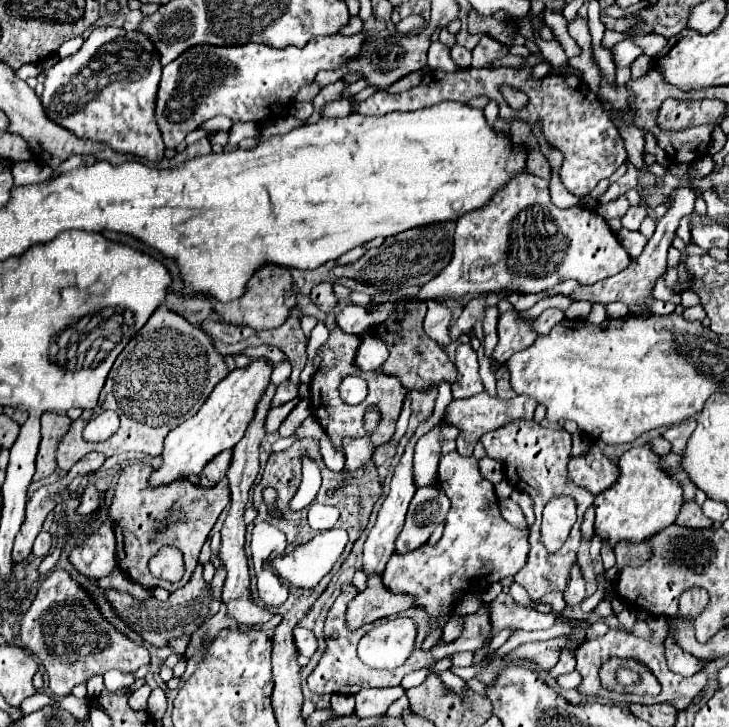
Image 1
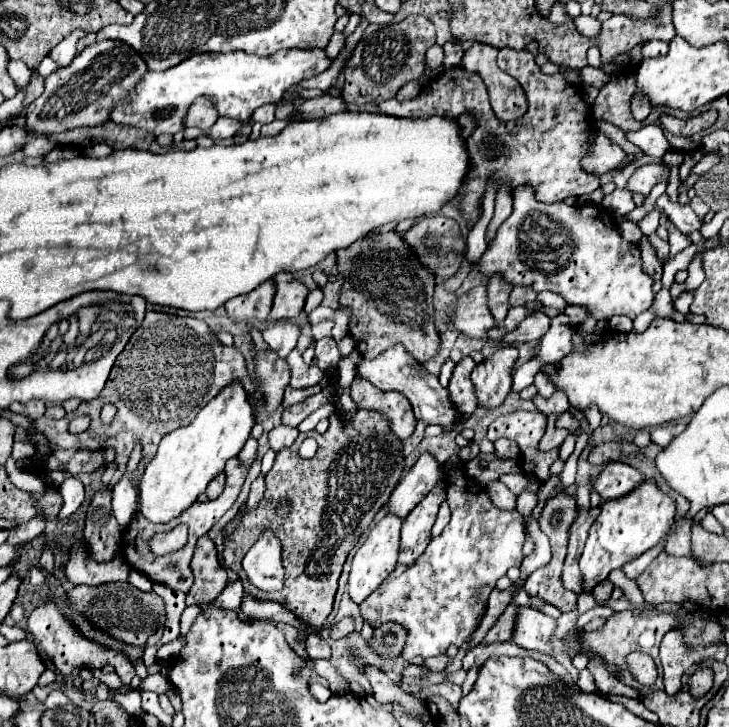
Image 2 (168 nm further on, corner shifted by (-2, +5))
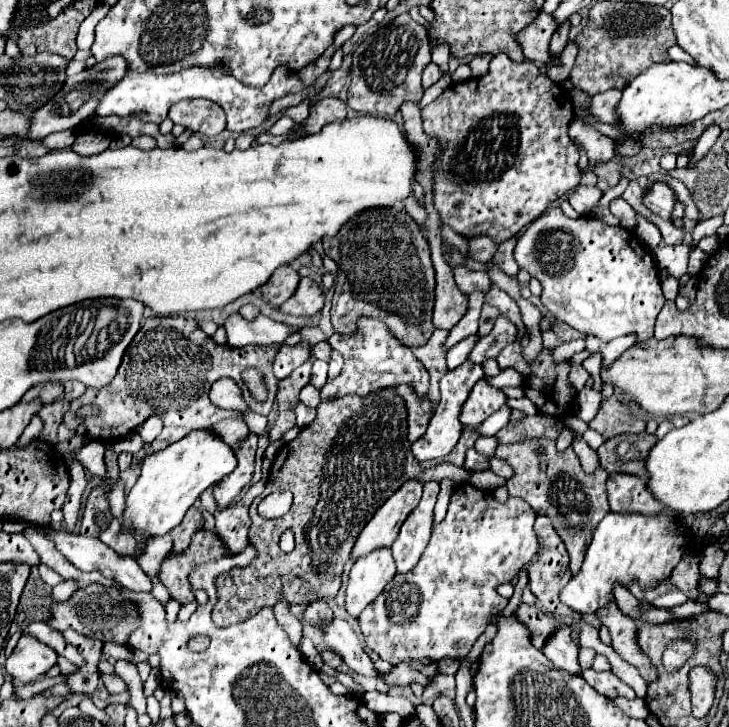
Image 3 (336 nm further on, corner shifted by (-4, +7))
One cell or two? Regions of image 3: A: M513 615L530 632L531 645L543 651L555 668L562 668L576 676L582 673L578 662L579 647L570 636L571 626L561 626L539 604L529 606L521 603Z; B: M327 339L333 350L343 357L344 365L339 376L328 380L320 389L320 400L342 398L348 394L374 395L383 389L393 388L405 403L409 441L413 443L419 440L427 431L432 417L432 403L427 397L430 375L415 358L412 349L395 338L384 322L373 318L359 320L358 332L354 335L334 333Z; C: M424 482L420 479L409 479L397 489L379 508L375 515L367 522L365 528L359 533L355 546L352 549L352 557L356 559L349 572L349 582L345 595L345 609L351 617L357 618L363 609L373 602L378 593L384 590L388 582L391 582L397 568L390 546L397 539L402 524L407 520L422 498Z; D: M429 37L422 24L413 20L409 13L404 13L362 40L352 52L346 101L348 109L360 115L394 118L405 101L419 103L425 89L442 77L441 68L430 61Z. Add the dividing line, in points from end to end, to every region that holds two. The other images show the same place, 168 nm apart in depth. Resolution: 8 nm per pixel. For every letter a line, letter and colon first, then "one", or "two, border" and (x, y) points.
A: two, border (560, 626), (543, 641), (540, 648)
B: two, border (394, 389), (397, 385), (405, 383), (417, 396), (421, 398), (426, 396)
C: two, border (389, 547), (372, 548), (356, 559)
D: two, border (430, 61), (423, 67), (421, 72), (421, 85), (424, 89)

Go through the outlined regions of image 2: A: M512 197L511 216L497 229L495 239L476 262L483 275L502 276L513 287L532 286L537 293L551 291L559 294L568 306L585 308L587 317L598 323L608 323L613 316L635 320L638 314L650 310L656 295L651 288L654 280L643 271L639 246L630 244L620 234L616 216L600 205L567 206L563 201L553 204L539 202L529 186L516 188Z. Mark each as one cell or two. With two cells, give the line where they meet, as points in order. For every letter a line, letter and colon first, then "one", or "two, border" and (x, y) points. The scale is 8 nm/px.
A: one

